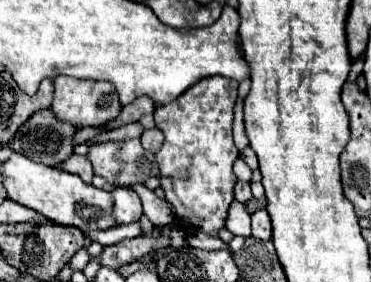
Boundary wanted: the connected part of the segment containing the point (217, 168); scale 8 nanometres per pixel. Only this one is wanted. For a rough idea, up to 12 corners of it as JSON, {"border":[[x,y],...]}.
{"border":[[214,75],[158,105],[156,153],[218,235],[234,201],[238,81]]}

